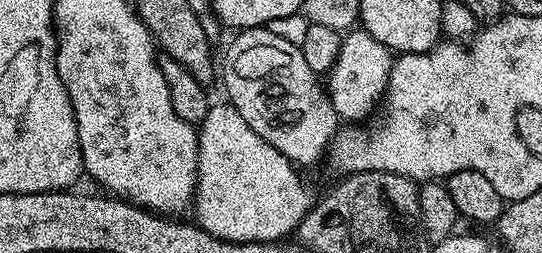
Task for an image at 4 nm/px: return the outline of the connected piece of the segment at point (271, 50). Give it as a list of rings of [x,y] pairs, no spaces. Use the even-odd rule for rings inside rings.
[[[267,28],[242,29],[237,39],[229,46],[225,54],[225,90],[229,93],[228,101],[283,156],[290,158],[298,167],[313,166],[326,157],[329,143],[339,129],[339,119],[329,99],[329,91],[322,79],[303,60],[303,52],[299,46],[291,44],[291,40],[283,40],[283,36],[275,36]]]

